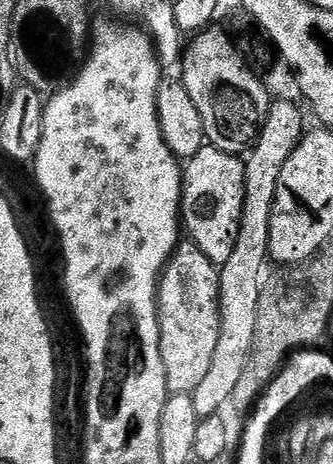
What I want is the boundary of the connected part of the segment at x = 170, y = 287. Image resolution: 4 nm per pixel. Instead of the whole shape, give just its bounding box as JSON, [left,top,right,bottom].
[159,243,219,394]

